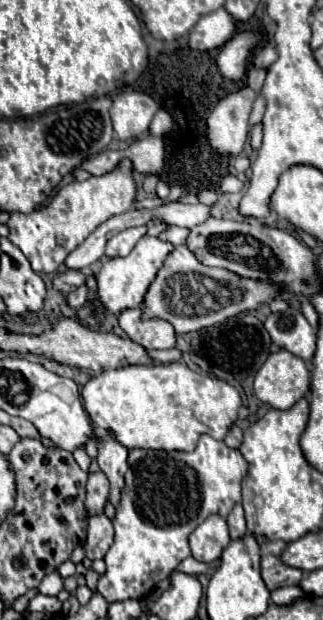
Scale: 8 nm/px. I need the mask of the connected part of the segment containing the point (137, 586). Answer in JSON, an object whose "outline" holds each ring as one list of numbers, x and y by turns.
{"outline":[[203,434,193,452,165,452,165,450,129,450,129,470,125,474,125,488,121,492,121,504,113,518,115,542,105,554,107,572,97,582,97,592,109,602,127,598,145,598,155,586,165,580,173,568,187,558,189,534,211,514,227,518,231,508,241,502,241,482,247,476,249,464,239,450,229,448,225,442,213,440]]}

